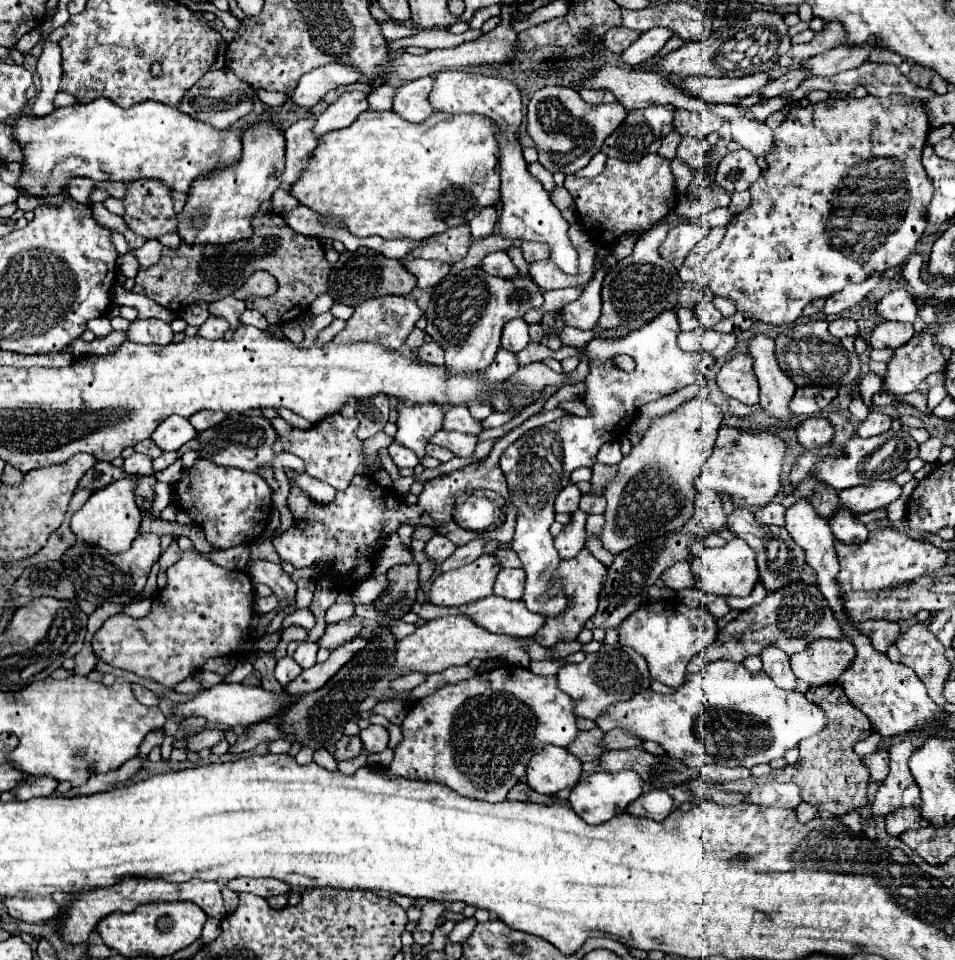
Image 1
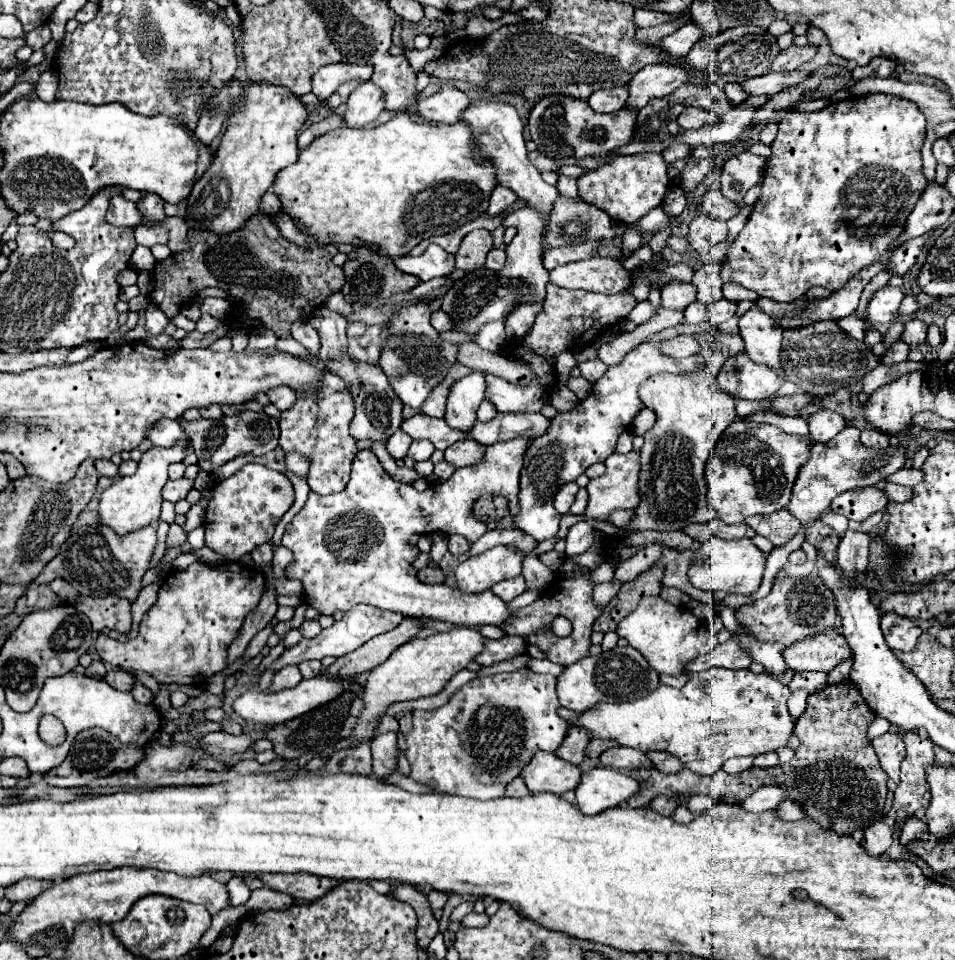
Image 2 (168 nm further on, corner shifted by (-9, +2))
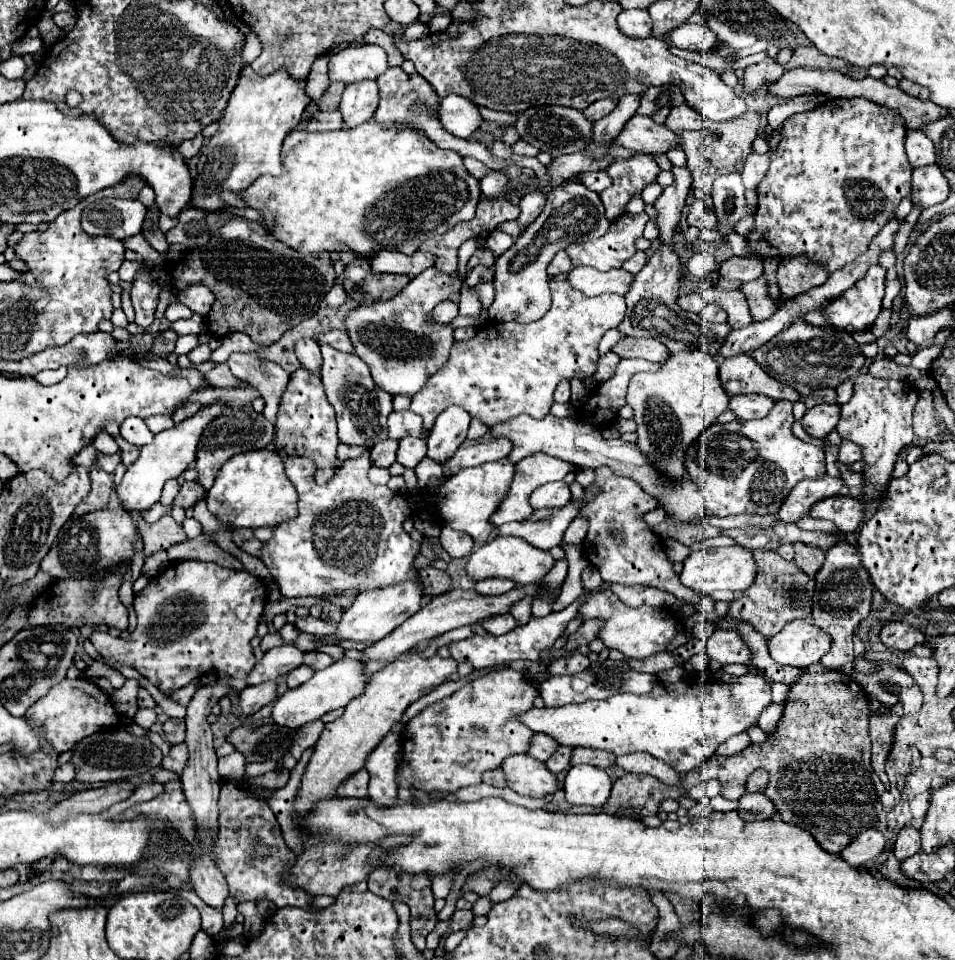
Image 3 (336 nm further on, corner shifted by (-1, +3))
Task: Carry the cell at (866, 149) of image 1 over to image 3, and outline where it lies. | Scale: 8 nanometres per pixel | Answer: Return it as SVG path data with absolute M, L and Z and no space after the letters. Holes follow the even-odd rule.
M828 99L824 105L820 105L812 111L792 115L784 123L780 145L772 153L770 169L768 169L766 177L762 179L762 183L758 185L758 211L754 215L756 223L748 235L748 241L765 240L768 245L776 247L780 251L788 251L790 257L798 255L798 253L806 253L814 261L826 263L830 273L844 267L846 263L852 263L852 259L856 259L856 255L860 255L864 249L868 249L868 243L878 235L880 227L884 227L884 223L888 223L894 217L894 209L898 207L902 197L908 197L912 167L908 167L908 159L904 159L904 135L906 135L904 119L900 117L898 111L892 111L888 107L880 107L878 103L868 103L866 99Z

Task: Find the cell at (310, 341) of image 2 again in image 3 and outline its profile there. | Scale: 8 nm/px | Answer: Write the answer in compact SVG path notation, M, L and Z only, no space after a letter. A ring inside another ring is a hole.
M300 339L296 343L296 355L298 361L312 373L318 373L322 367L322 355L320 355L320 345L316 339Z

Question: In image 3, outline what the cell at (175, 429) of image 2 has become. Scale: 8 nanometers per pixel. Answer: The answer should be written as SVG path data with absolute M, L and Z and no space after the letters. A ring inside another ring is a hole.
M140 417L124 419L124 423L120 425L120 437L136 447L144 447L144 445L152 443L152 439L154 439L154 435L146 427L144 419L140 419Z

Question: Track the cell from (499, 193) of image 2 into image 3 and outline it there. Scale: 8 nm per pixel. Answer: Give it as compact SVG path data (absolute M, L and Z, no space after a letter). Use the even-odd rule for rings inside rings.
M490 171L482 181L480 189L486 197L500 197L508 191L508 177L500 171Z

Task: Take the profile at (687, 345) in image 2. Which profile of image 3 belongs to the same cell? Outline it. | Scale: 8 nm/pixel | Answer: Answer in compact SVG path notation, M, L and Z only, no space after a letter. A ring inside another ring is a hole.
M622 337L614 347L612 353L616 353L620 359L646 359L646 361L658 361L668 359L670 351L652 337Z

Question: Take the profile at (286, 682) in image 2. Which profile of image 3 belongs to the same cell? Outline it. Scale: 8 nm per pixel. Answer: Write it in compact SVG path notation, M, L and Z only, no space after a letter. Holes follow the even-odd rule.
M274 681L252 685L252 687L246 687L240 691L238 709L242 715L254 715L264 705L274 701L274 697L276 697L276 683Z

